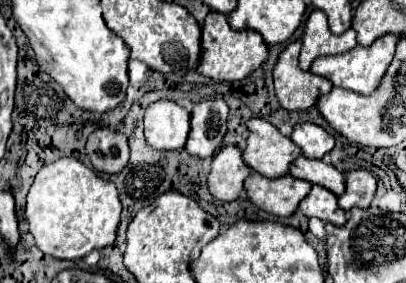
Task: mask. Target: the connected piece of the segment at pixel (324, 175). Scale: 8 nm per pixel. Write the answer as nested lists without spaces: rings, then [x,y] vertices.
[[[299,156],[293,164],[289,174],[299,180],[307,180],[311,184],[319,184],[327,190],[331,190],[335,196],[341,196],[345,192],[345,176],[335,166],[325,164],[323,160],[309,160],[305,156]]]

